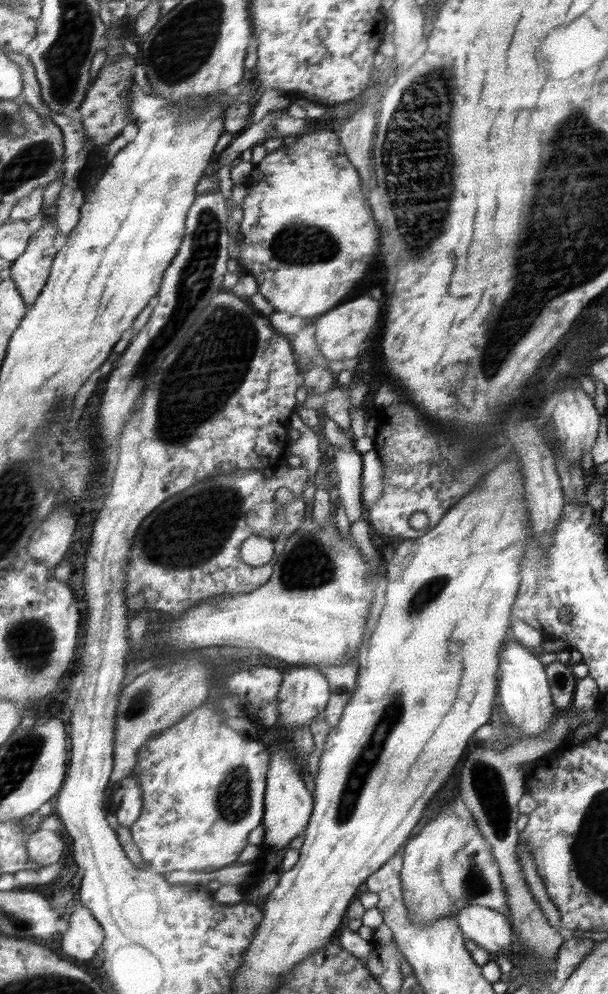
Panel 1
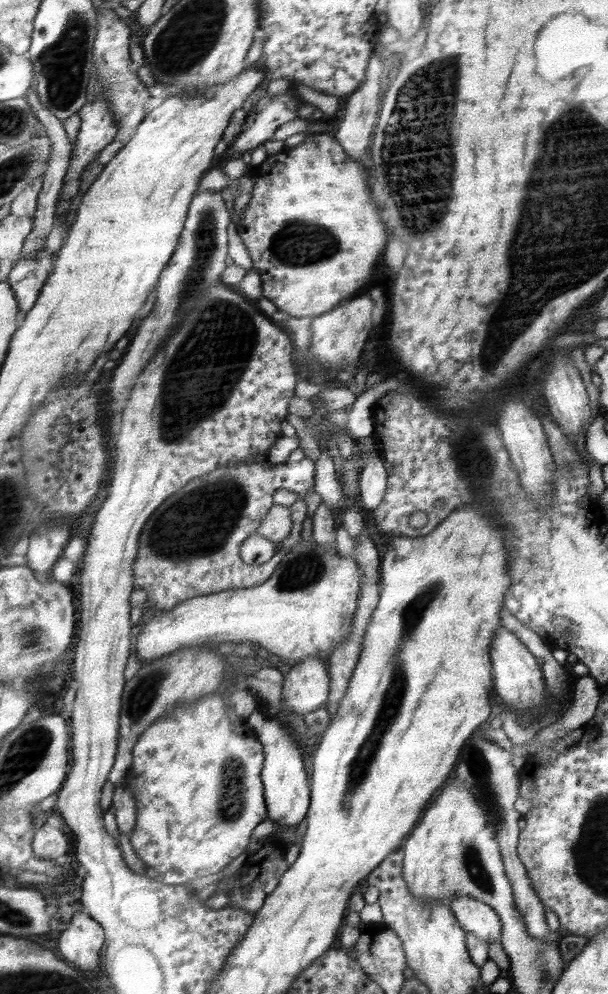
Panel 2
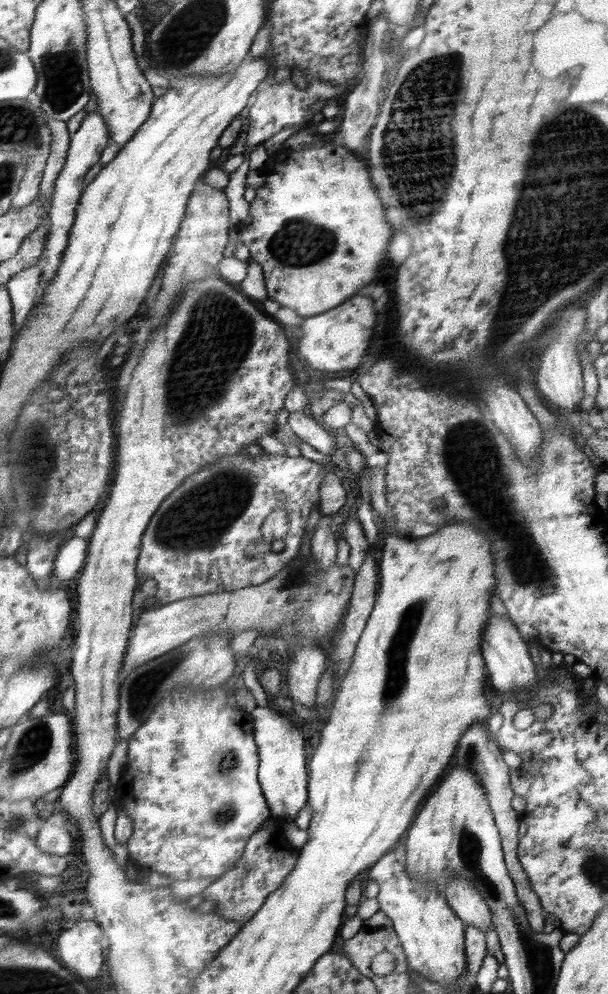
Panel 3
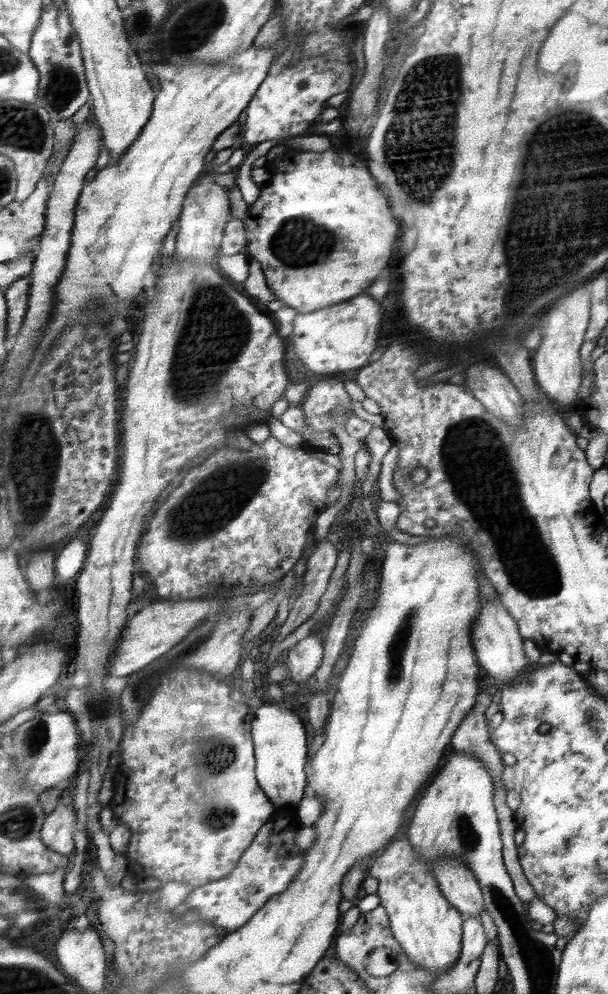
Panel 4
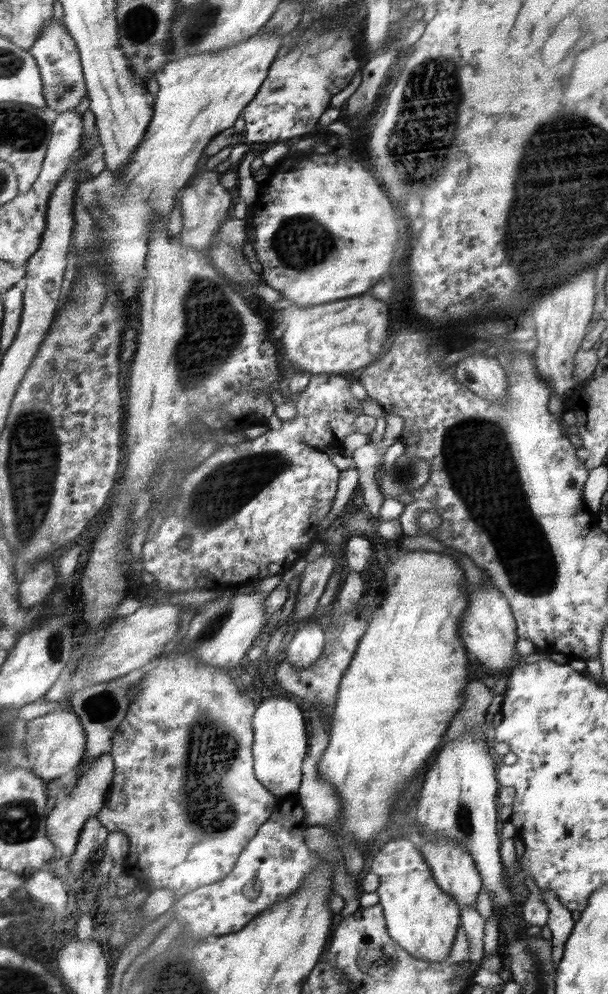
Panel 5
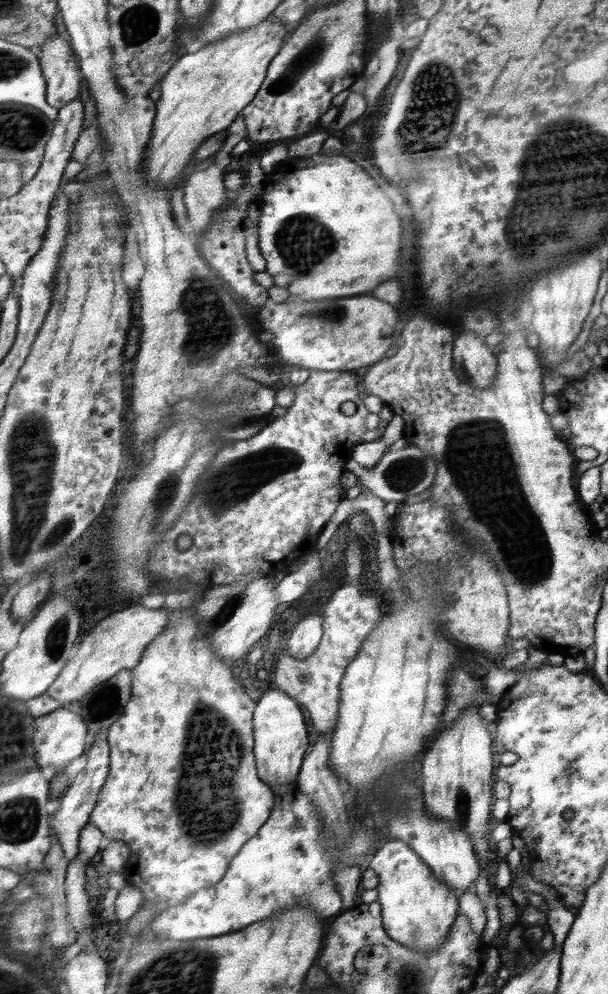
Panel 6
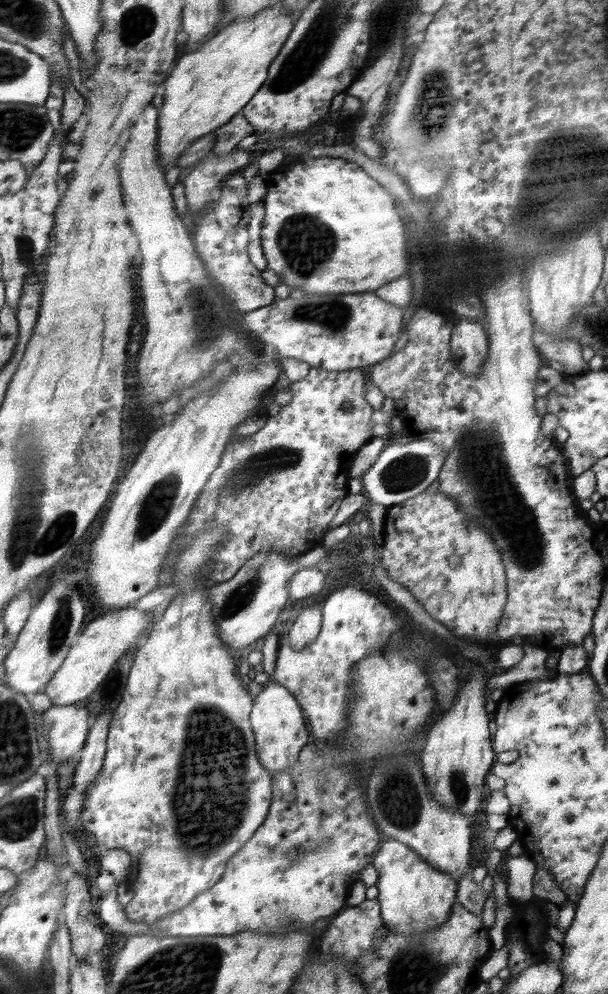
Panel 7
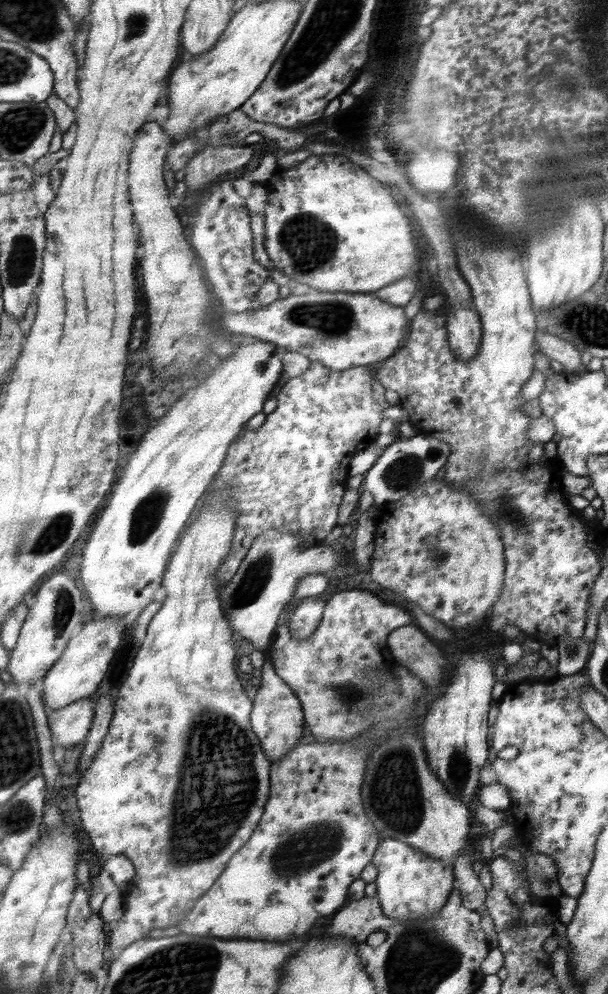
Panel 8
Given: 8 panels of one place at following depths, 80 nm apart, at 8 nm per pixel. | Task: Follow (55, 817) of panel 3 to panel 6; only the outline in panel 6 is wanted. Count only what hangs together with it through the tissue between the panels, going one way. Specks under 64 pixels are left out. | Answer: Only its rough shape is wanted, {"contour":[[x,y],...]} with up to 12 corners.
{"contour":[[97,734],[86,766],[60,797],[52,832],[65,859],[78,856],[109,773],[106,734]]}

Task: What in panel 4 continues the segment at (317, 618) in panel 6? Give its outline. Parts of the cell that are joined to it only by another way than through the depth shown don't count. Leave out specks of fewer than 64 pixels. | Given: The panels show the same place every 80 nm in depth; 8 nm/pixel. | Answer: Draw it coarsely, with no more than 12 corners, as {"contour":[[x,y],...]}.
{"contour":[[320,634],[287,650],[291,681],[303,686],[323,662]]}

